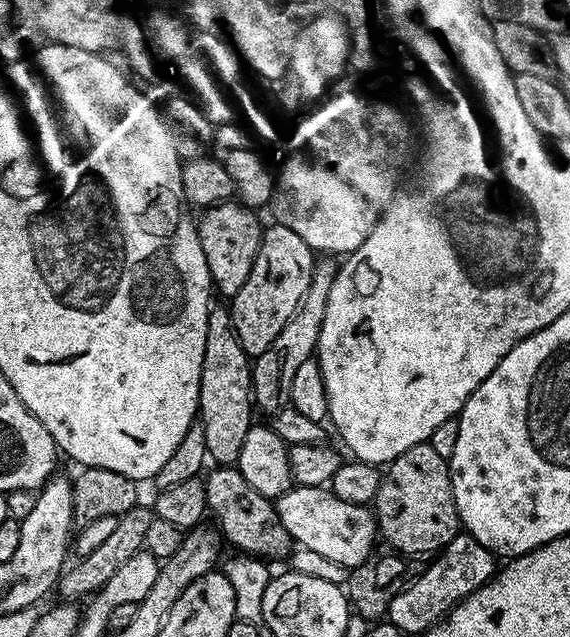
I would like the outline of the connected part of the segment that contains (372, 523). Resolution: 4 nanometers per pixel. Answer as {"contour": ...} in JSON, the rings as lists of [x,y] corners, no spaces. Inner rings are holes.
{"contour":[[[293,485],[275,499],[274,509],[293,543],[311,548],[313,552],[334,560],[334,564],[349,568],[362,564],[373,553],[372,545],[378,542],[375,513],[368,506],[338,500],[331,489],[323,486]]]}

